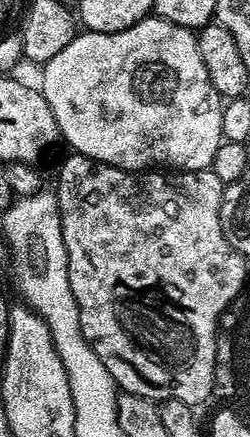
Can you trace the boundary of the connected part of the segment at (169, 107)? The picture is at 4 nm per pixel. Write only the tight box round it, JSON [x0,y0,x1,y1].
[39,17,223,173]

